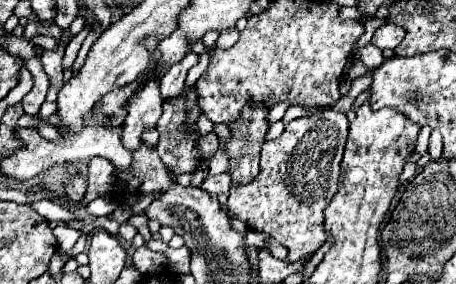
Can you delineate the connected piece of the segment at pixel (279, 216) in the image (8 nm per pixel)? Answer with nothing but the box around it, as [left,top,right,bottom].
[229,111,349,263]

